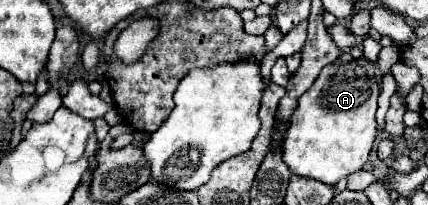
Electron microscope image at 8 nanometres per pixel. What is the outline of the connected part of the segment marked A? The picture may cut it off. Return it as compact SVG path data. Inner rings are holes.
M342 52L336 62L328 64L312 88L300 96L298 108L290 116L282 152L290 172L334 186L340 178L362 170L376 140L378 94L374 64L366 58L352 58L348 52Z

